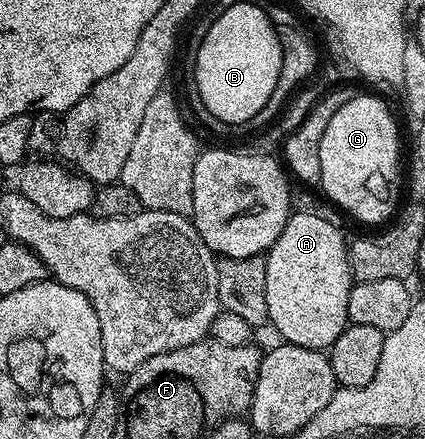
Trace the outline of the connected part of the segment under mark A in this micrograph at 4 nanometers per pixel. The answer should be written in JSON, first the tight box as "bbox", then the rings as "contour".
{"bbox":[264,212,355,352],"contour":[[[314,212],[310,214],[290,213],[283,232],[279,232],[279,240],[264,255],[267,268],[267,312],[269,322],[290,346],[311,348],[322,352],[339,340],[339,336],[350,325],[347,316],[347,300],[351,296],[351,288],[355,281],[349,271],[349,247],[347,238],[341,235],[341,230],[333,222],[324,218],[325,214]]]}

